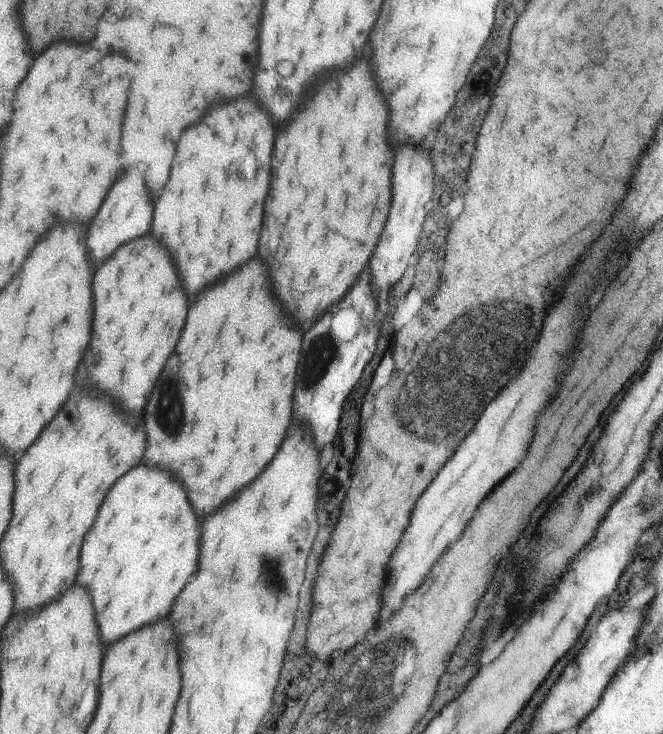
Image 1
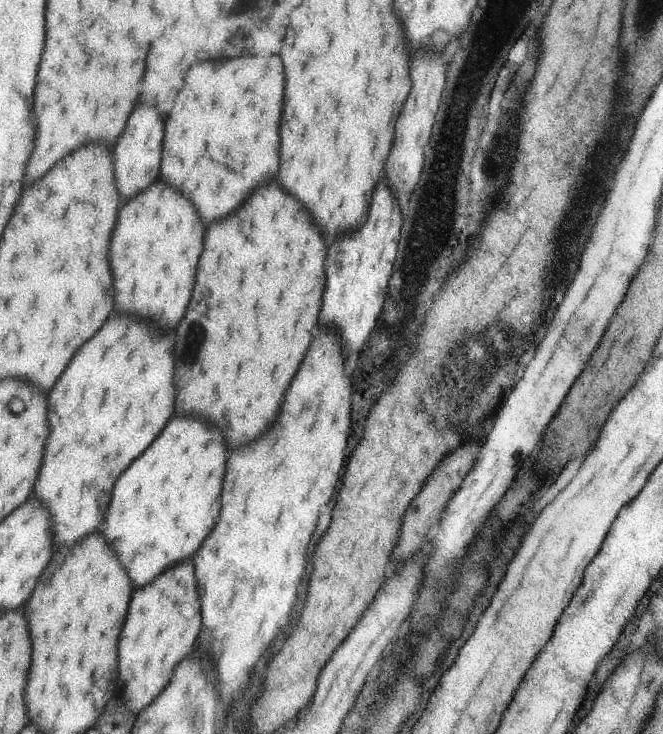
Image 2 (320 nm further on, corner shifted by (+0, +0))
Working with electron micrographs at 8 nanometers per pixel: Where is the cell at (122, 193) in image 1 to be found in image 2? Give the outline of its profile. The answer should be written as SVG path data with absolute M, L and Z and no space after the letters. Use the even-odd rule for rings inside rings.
M139 102L129 118L127 124L121 132L121 136L117 138L115 146L113 146L113 174L115 174L115 184L117 184L117 192L123 198L129 198L137 192L141 192L141 188L147 188L159 174L159 158L161 158L161 140L163 140L163 118L157 114L155 106L147 104L147 102Z

